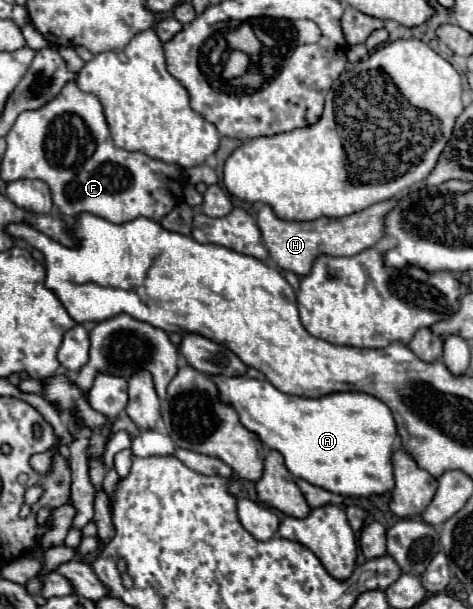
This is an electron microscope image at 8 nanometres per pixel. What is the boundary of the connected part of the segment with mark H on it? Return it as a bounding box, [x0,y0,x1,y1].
[257,202,393,276]

